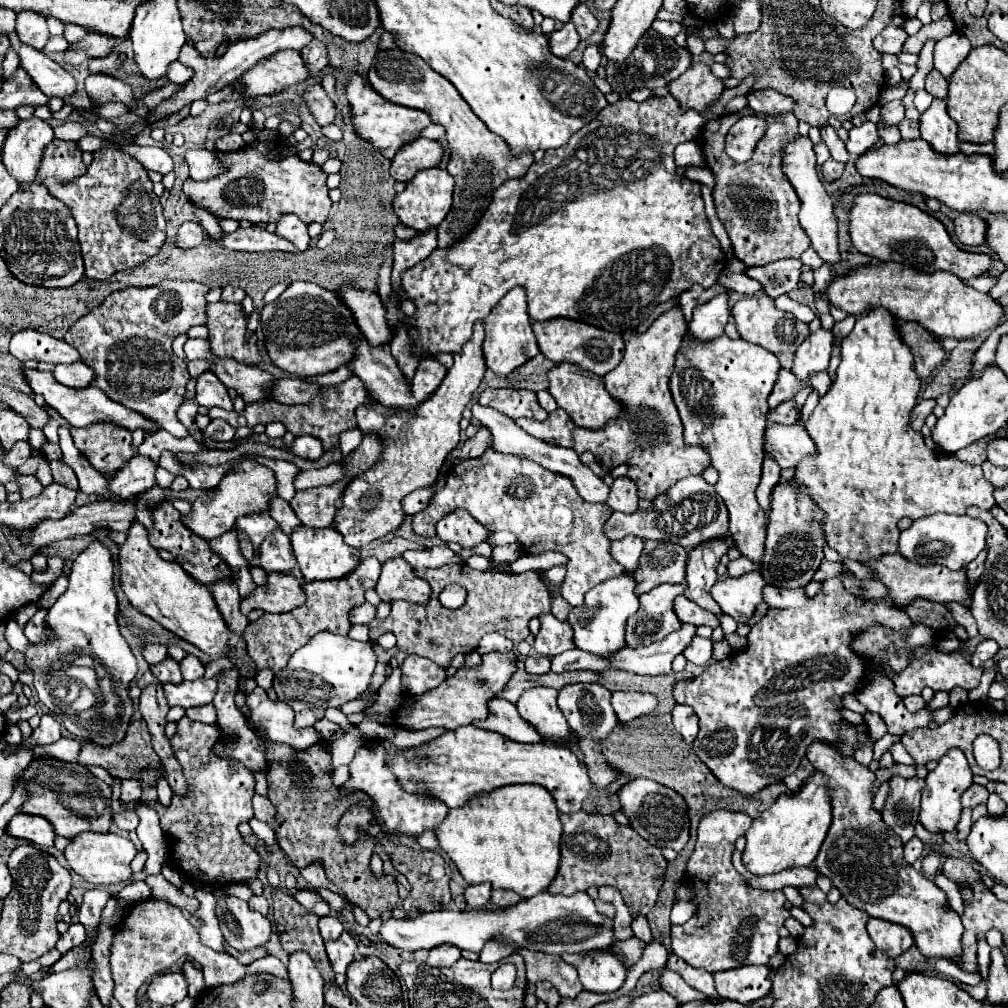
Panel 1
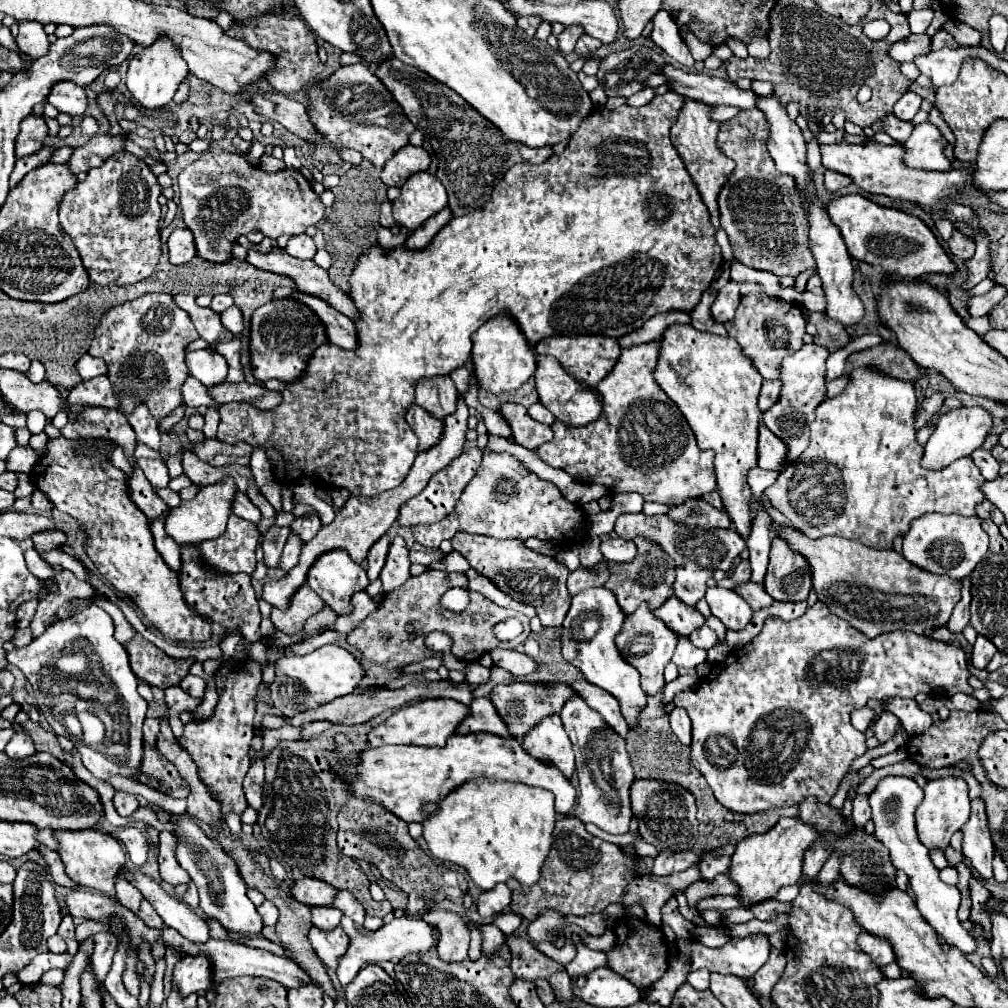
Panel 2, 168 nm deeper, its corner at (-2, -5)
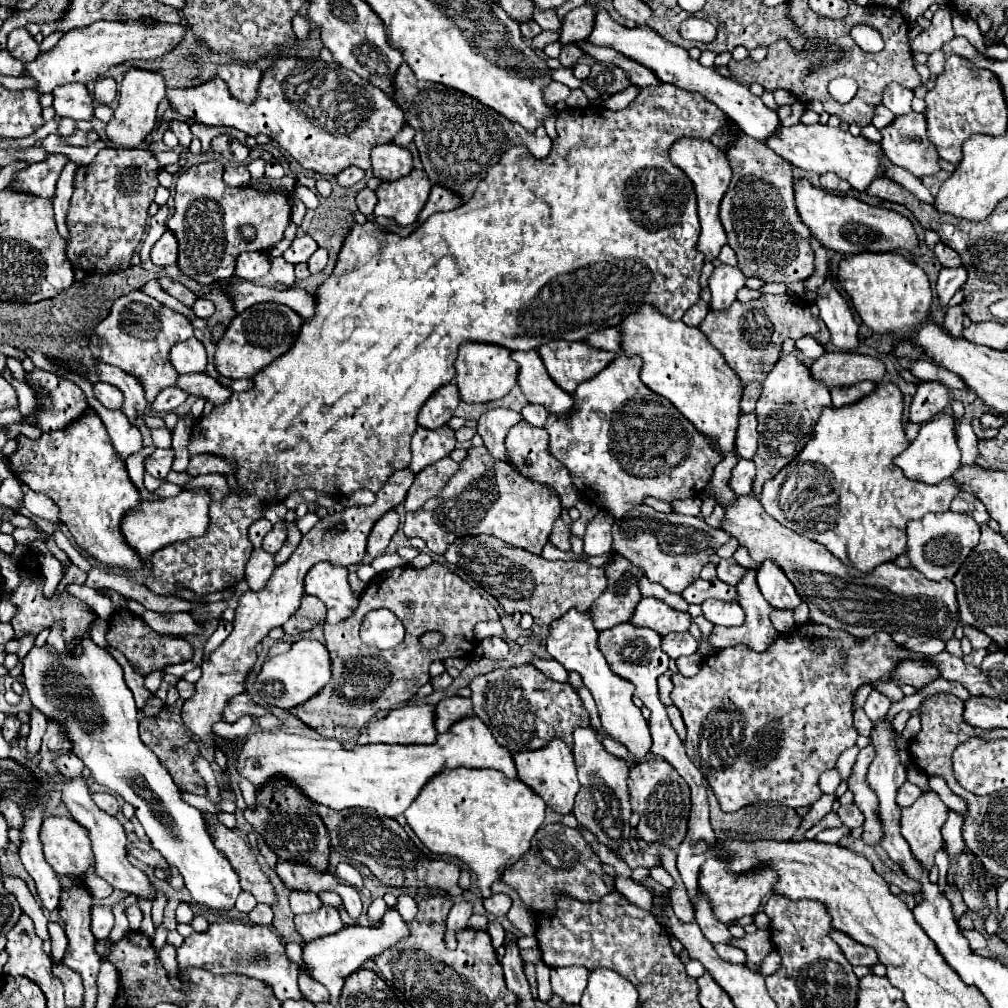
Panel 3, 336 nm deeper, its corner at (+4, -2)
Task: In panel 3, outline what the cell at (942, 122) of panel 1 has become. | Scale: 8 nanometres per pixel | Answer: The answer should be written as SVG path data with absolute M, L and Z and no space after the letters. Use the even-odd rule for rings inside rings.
M911 111L909 115L895 117L891 125L881 129L881 135L881 147L893 165L911 171L915 177L927 177L939 171L939 155L927 139L923 113Z

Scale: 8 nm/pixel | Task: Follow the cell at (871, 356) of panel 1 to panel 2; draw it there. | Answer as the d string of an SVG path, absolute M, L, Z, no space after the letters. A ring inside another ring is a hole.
M853 366L851 374L849 374L849 384L847 388L835 396L835 398L827 398L823 400L817 410L815 410L815 420L809 424L811 428L811 444L807 446L807 450L793 462L787 466L787 470L783 470L777 478L777 482L773 486L769 486L765 490L767 498L771 500L773 508L777 508L779 512L783 512L795 528L803 530L805 536L809 538L821 538L827 534L833 536L841 536L841 538L849 538L849 540L857 540L869 548L877 548L877 550L889 550L893 548L893 538L899 534L905 534L911 526L913 520L929 514L929 512L945 512L945 514L959 514L959 516L975 516L975 508L977 504L985 502L985 494L981 490L981 486L985 484L985 478L981 478L979 468L975 466L975 462L971 458L959 458L957 462L953 462L951 466L945 466L943 470L929 470L921 466L923 460L923 446L917 444L915 440L915 428L913 428L913 420L915 420L915 408L917 408L917 398L915 398L915 386L911 382L893 378L893 376L885 376L881 370L873 368L873 366Z

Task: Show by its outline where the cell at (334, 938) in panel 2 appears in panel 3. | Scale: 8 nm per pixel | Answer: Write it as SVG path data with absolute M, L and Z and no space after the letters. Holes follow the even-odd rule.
M323 905L319 911L309 913L309 915L297 915L295 917L295 927L301 933L305 941L319 939L323 935L331 935L343 927L339 919L339 911L335 907Z

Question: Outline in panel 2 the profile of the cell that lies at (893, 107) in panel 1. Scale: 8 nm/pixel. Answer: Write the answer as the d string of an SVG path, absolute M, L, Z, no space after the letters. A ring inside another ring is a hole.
M905 92L893 106L893 116L897 116L899 120L913 120L913 116L919 112L919 104L921 104L921 96L915 92Z

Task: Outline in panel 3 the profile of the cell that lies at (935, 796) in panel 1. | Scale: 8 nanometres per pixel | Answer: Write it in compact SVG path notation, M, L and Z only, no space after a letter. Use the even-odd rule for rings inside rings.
M937 793L921 795L911 807L901 809L901 835L911 847L913 857L927 871L935 865L935 853L943 847L941 827L947 819L947 805Z

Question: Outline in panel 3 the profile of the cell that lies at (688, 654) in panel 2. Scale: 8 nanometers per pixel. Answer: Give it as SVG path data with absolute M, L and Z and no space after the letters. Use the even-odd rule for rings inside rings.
M669 633L663 637L661 649L671 659L677 659L681 655L693 655L697 651L697 641L691 633Z

